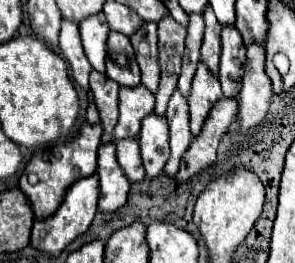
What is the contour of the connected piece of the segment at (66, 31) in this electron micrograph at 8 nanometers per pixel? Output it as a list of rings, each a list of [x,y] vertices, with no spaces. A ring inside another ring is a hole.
[[[63,18],[61,22],[61,32],[59,32],[59,48],[65,56],[65,60],[71,66],[73,78],[87,90],[89,88],[89,72],[91,72],[91,64],[83,52],[81,46],[81,36],[79,36],[79,28],[75,22]]]

